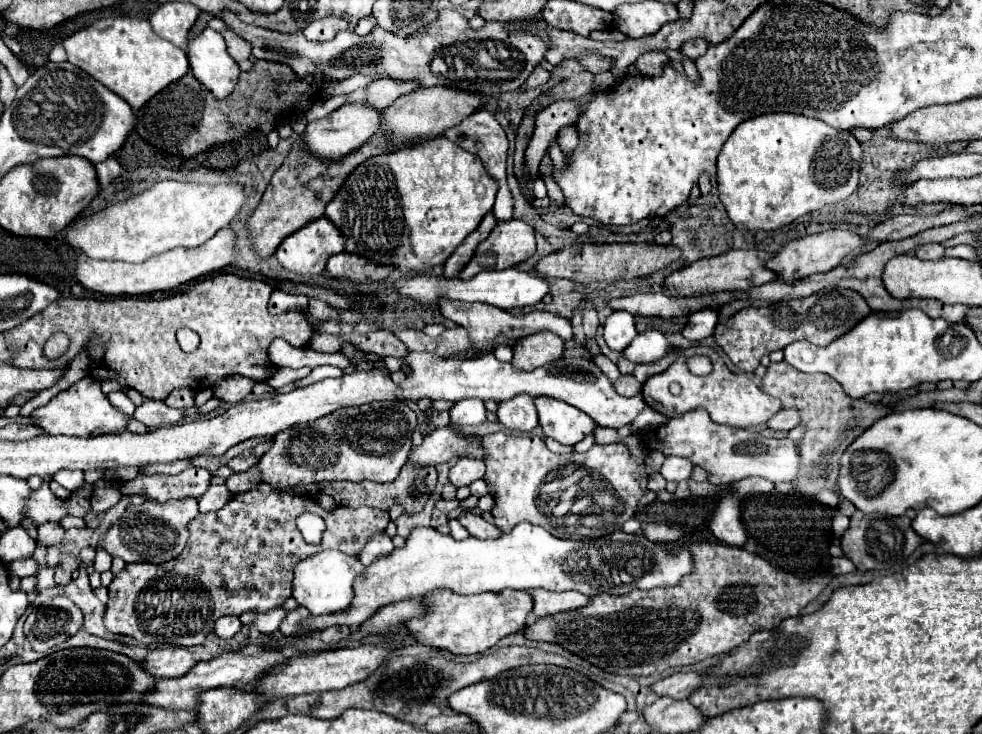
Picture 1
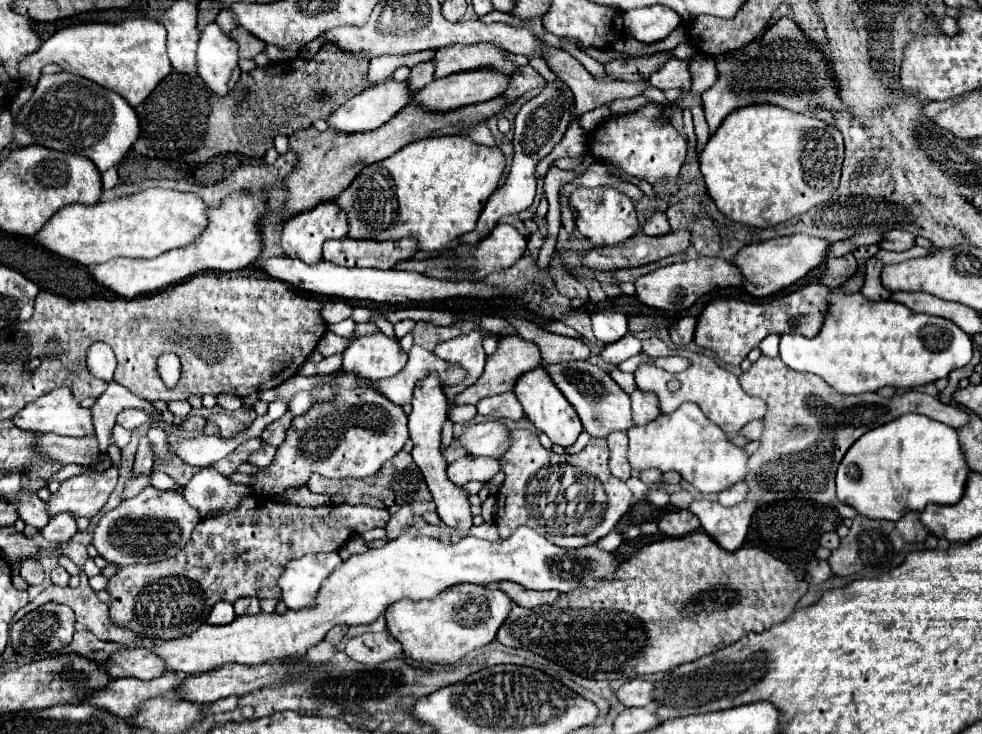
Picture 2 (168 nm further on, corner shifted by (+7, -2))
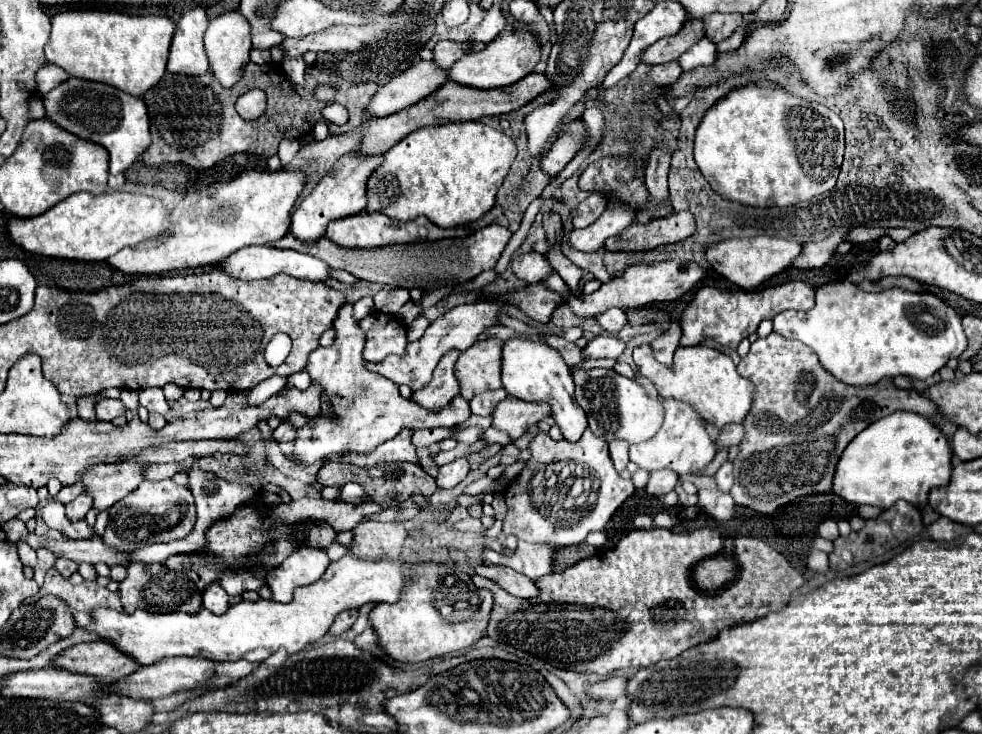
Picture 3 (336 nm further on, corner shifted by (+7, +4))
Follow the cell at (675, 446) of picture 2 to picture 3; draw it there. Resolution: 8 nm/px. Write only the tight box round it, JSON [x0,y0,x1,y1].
[629,399,717,475]

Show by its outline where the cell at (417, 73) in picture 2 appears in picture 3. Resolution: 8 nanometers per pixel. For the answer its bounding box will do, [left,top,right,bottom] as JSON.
[433,41,473,69]

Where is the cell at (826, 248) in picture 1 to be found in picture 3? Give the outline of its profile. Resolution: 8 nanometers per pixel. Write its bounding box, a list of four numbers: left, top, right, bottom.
[705,237,801,289]

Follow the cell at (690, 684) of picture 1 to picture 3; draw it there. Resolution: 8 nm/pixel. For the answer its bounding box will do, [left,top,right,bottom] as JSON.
[587,677,627,701]

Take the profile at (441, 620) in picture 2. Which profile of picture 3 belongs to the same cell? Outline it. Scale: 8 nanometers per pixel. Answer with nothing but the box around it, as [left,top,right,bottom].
[369,565,493,663]

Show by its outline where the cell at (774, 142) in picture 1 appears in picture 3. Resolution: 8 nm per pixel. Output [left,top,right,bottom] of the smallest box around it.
[695,85,843,207]

